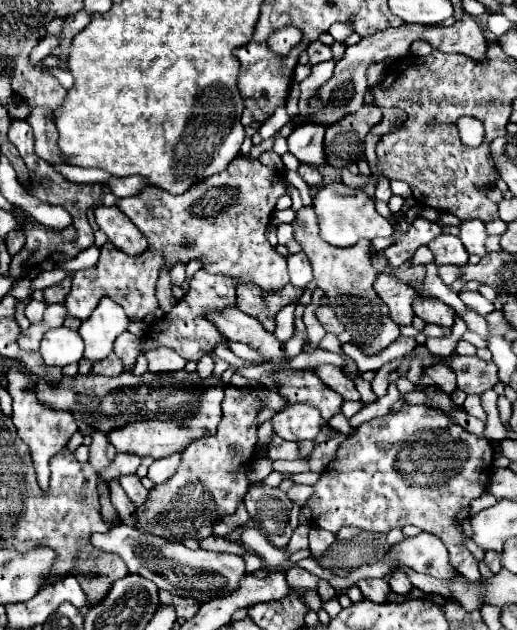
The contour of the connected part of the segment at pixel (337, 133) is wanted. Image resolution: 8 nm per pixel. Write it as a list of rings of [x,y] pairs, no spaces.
[[[362,105],[356,113],[326,127],[326,157],[334,167],[346,167],[364,155],[366,133],[382,121],[382,109]]]

